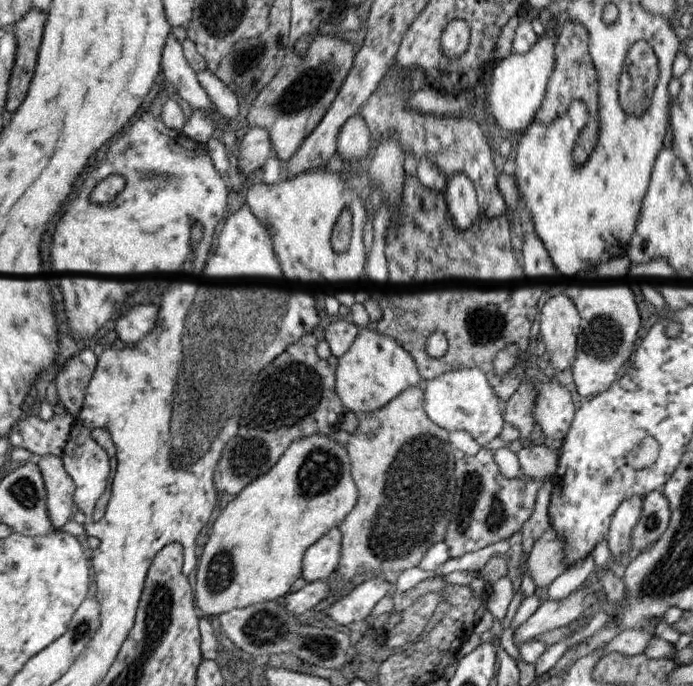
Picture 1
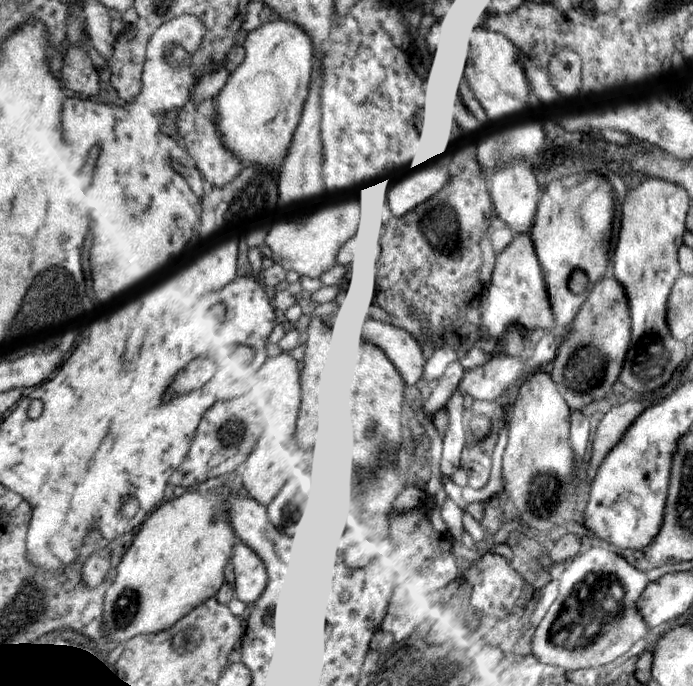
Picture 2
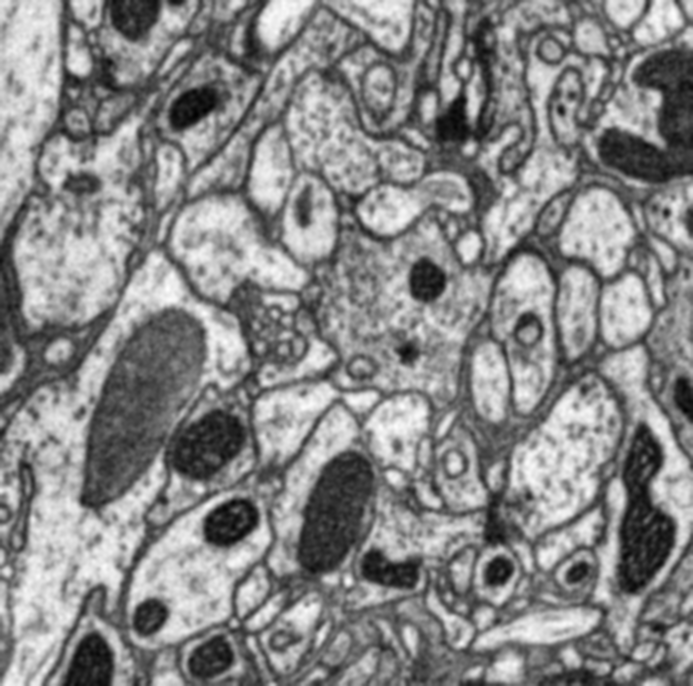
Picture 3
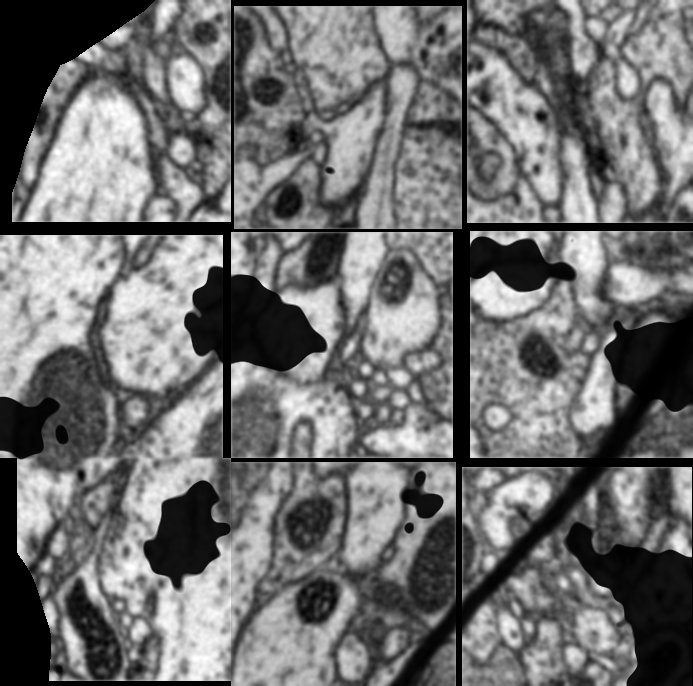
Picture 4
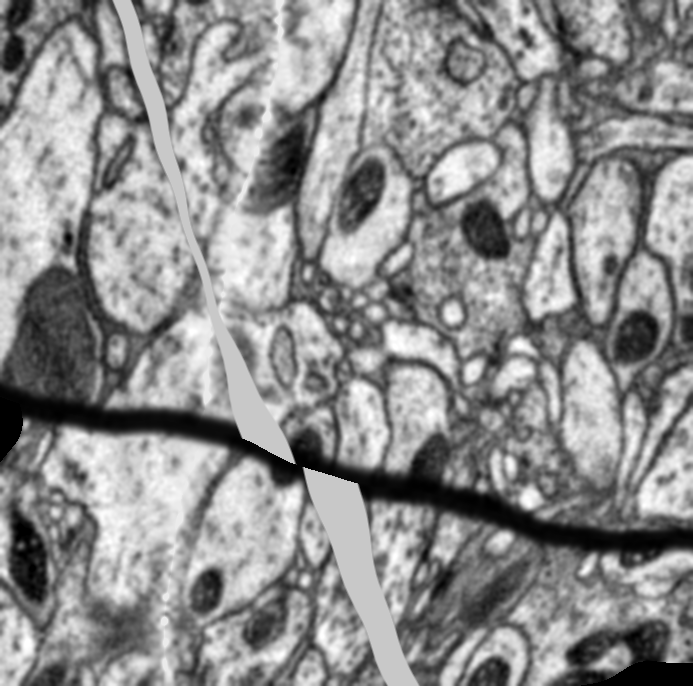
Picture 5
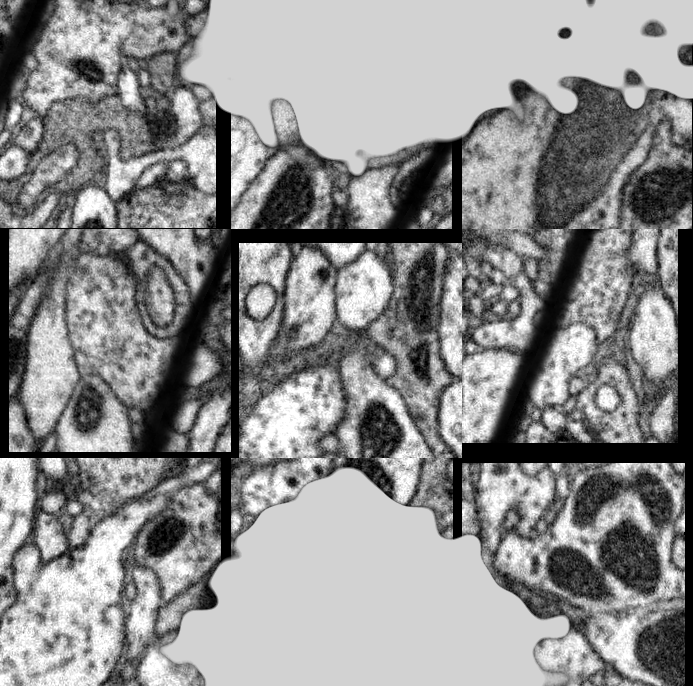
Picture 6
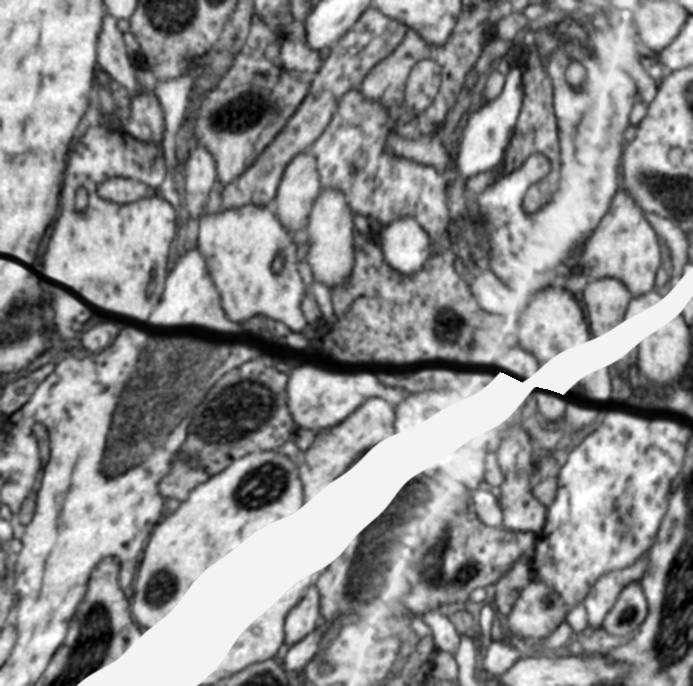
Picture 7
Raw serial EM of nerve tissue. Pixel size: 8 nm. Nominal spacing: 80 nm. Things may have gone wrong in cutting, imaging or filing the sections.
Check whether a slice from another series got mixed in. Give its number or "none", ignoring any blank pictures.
none

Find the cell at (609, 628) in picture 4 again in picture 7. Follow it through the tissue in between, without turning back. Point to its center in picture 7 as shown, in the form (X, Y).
(538, 608)

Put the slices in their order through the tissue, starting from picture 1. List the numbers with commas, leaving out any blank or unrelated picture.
1, 7, 3, 6, 4, 5, 2

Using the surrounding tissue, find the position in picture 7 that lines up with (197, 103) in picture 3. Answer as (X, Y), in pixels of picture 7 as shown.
(229, 114)

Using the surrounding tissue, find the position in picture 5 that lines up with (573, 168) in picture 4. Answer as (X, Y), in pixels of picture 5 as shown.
(547, 48)

